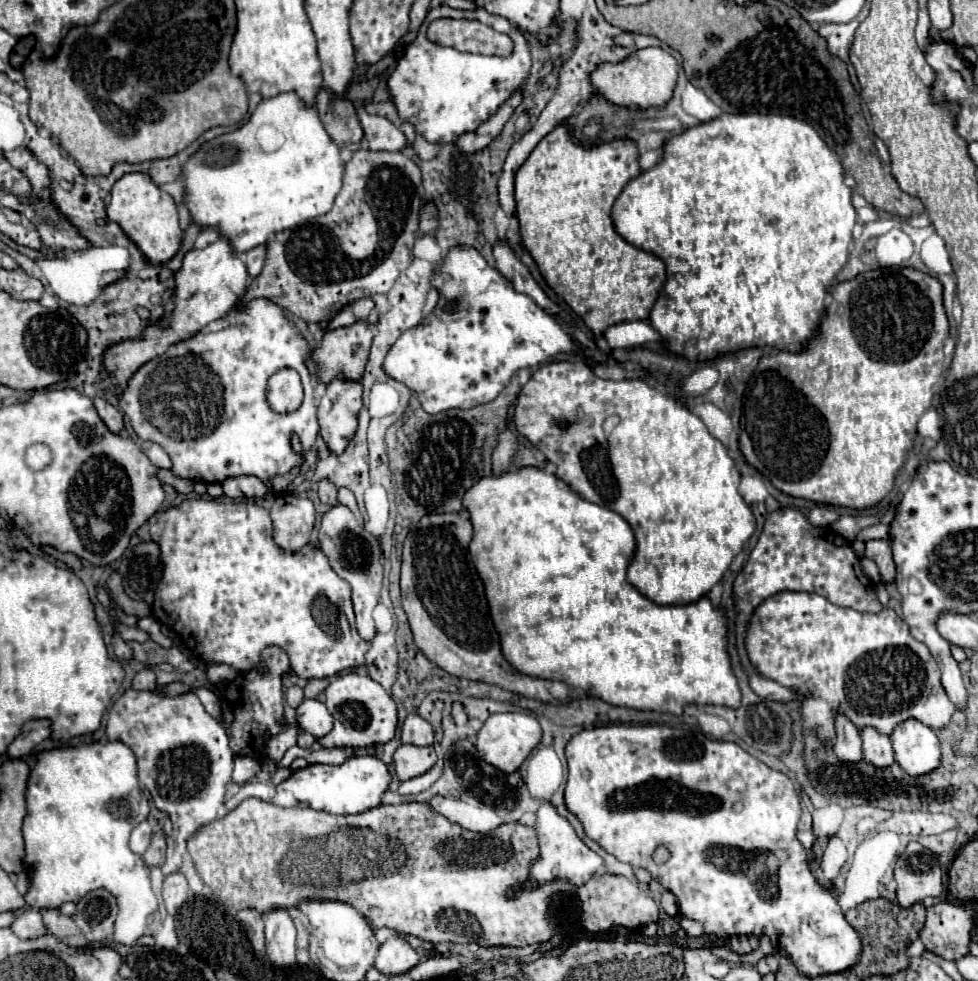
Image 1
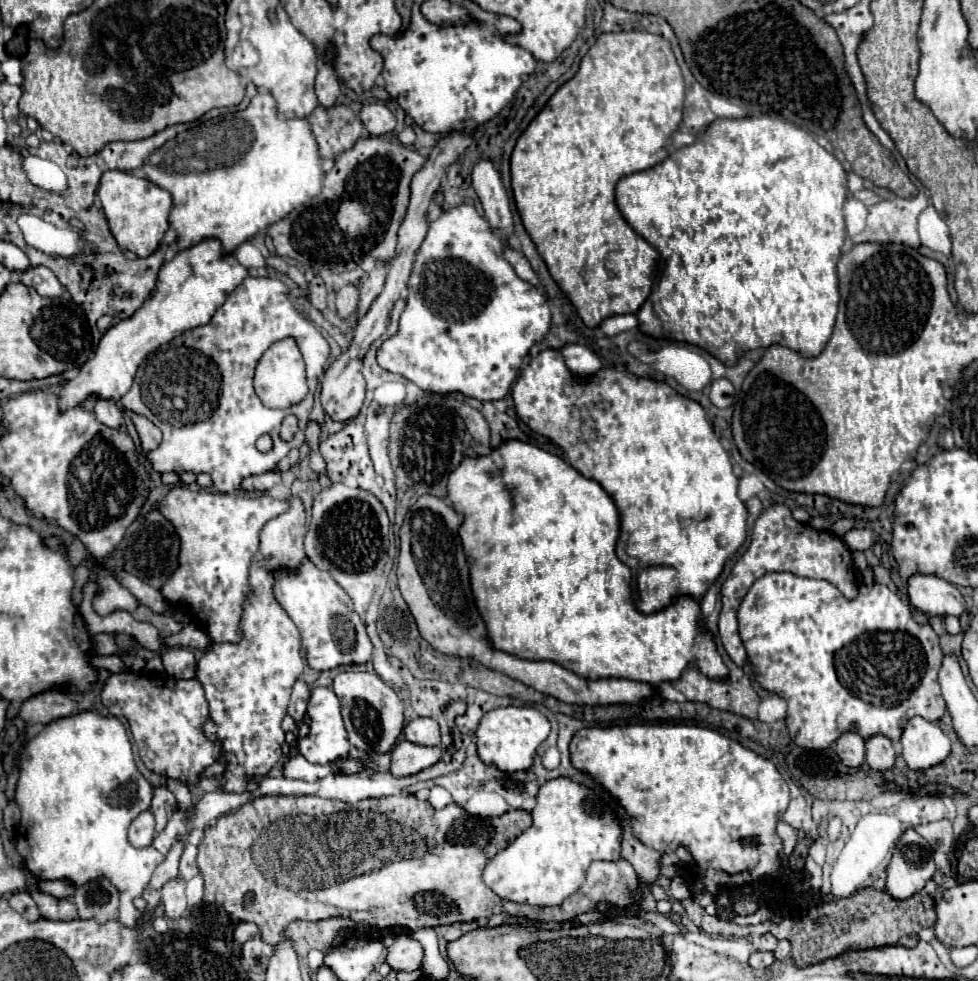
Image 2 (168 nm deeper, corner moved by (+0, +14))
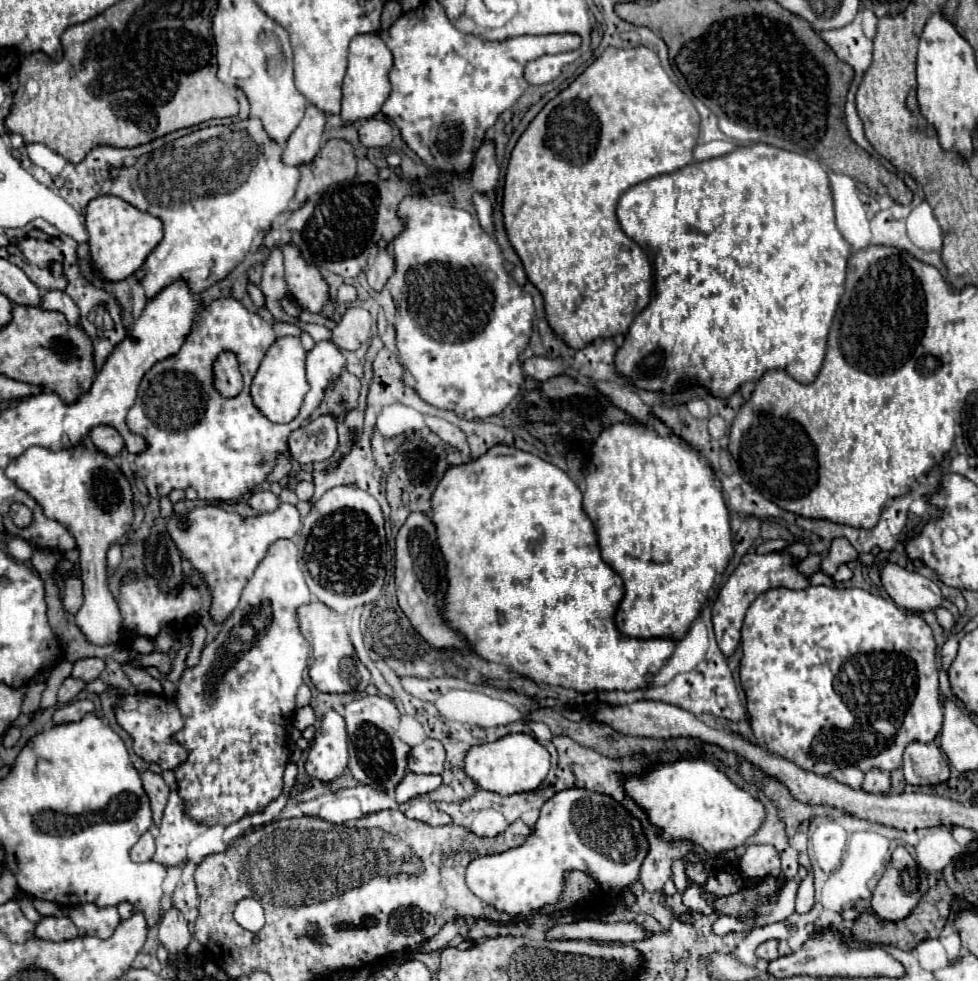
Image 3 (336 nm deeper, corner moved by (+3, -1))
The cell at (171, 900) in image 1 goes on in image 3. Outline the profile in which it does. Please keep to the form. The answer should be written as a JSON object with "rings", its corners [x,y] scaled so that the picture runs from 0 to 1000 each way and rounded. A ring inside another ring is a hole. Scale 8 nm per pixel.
{"rings":[[[179,925],[169,929],[163,939],[163,959],[175,973],[187,971],[193,965],[195,951],[191,947],[191,937]]]}

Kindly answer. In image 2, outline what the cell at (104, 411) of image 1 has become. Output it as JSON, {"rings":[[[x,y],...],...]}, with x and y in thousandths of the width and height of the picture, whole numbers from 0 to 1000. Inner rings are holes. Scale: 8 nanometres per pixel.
{"rings":[[[102,406],[98,410],[98,414],[96,414],[96,422],[110,436],[123,436],[123,432],[125,432],[125,420],[121,418],[121,414],[119,414],[117,408]]]}

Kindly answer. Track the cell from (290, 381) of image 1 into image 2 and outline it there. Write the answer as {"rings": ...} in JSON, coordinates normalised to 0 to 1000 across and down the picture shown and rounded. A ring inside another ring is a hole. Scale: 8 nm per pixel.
{"rings":[[[299,345],[278,351],[268,361],[264,377],[262,377],[262,385],[260,385],[260,396],[262,396],[262,402],[266,404],[266,408],[274,416],[297,416],[299,412],[305,412],[307,408],[311,408],[311,404],[315,402],[311,367],[309,367],[309,361]]]}

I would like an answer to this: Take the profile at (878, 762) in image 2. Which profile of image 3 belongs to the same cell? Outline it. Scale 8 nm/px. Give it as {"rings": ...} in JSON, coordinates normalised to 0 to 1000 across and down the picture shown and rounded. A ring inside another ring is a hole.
{"rings":[[[899,784],[887,786],[884,796],[882,796],[882,804],[889,808],[909,808],[909,804],[911,804],[909,788],[903,788]]]}

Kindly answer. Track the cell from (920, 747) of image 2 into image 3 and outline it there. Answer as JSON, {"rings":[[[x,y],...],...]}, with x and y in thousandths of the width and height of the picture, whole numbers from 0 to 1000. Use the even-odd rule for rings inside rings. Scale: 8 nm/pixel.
{"rings":[[[931,757],[923,770],[923,788],[929,800],[960,800],[970,794],[970,780],[954,757]]]}

